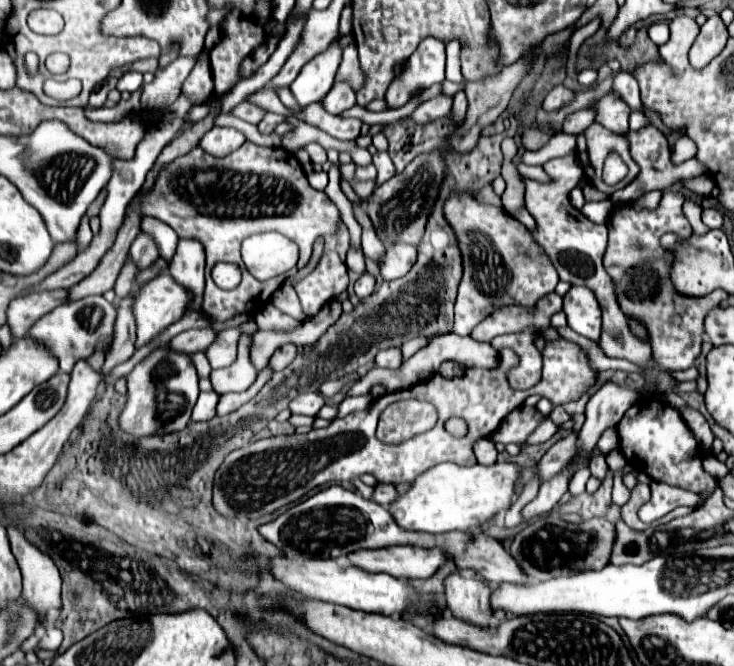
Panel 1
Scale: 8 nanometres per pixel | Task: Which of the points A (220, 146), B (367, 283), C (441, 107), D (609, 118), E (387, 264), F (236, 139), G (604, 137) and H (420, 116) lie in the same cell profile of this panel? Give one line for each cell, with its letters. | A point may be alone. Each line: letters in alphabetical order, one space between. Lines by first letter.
A F
B
C H
D
E
G

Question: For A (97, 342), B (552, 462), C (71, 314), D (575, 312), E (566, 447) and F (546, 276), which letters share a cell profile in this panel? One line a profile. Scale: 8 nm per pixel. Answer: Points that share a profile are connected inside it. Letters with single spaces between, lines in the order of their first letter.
A C
B E
D
F

